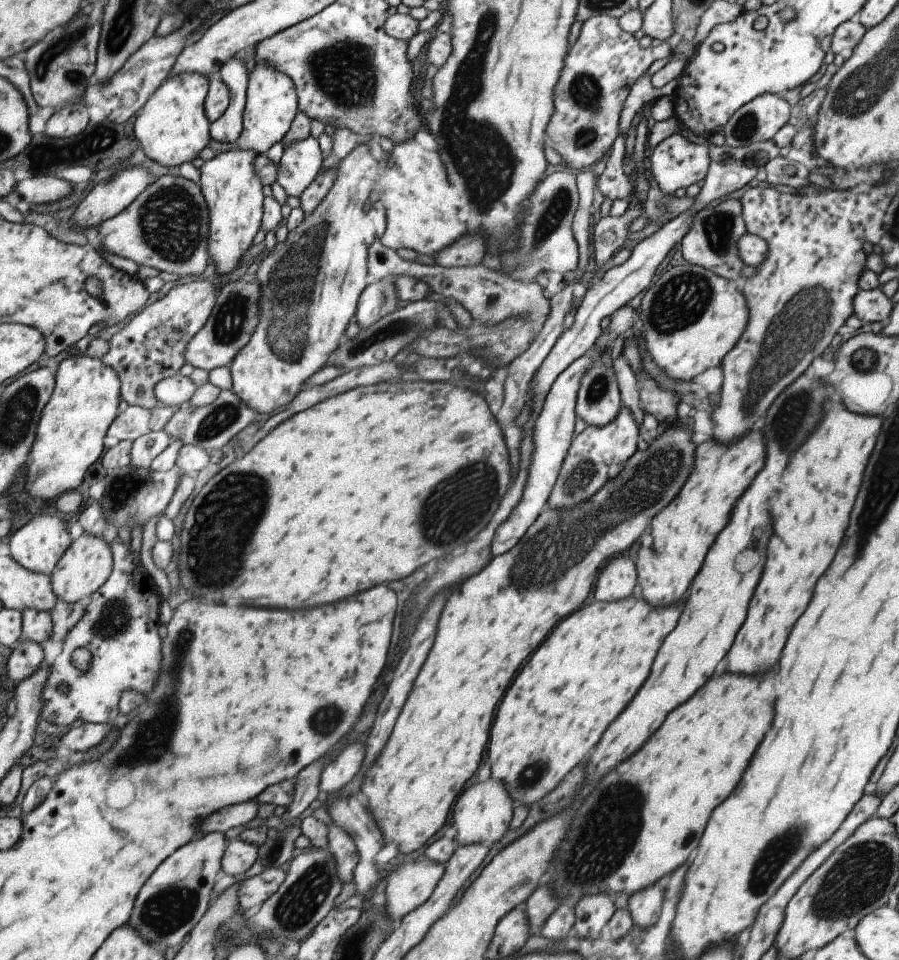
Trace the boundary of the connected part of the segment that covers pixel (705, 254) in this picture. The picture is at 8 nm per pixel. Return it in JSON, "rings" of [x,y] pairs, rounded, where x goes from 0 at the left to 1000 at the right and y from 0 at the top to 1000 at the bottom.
{"rings":[[[806,206],[790,210],[784,218],[772,221],[765,241],[756,250],[756,261],[764,274],[775,276],[805,291],[825,293],[821,286],[828,276],[820,267],[820,249],[830,242],[822,207]]]}

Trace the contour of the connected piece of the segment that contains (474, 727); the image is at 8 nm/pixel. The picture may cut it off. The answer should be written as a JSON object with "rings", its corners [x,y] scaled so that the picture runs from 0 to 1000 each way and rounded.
{"rings":[[[739,446],[717,469],[707,469],[686,496],[676,500],[655,521],[636,530],[604,531],[564,575],[548,580],[529,599],[518,602],[497,621],[485,648],[482,673],[416,798],[406,801],[400,813],[402,827],[409,833],[407,844],[428,879],[439,877],[443,888],[455,890],[468,883],[495,858],[502,838],[535,794],[551,735],[580,690],[588,685],[624,644],[648,629],[671,585],[695,575],[713,558],[720,542],[753,515],[772,478],[771,467],[774,465],[766,459],[768,453],[768,449]]]}

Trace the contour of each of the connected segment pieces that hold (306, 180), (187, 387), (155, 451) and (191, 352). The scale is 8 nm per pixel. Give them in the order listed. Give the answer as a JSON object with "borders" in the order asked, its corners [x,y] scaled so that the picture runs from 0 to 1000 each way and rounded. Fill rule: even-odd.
{"borders":[[[[345,142],[315,155],[307,173],[306,190],[315,196],[318,204],[331,205],[353,183],[359,169],[357,163],[353,147]]],[[[197,390],[177,397],[170,408],[179,422],[196,425],[210,419],[218,404],[209,392]]],[[[168,449],[147,459],[145,481],[148,488],[164,489],[167,481],[190,461],[189,454],[181,449]]],[[[283,288],[251,294],[242,299],[239,319],[235,322],[232,331],[207,358],[205,367],[207,377],[215,383],[226,383],[230,388],[239,382],[255,380],[264,366],[277,356],[277,351],[288,335],[288,309],[289,298],[284,294]]]]}

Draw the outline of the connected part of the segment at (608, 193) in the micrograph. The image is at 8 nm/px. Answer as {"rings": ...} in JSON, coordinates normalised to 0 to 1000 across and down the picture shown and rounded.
{"rings":[[[692,144],[682,147],[673,176],[664,185],[664,198],[677,208],[695,207],[701,204],[701,188],[693,177],[692,168],[695,160],[695,149]]]}

